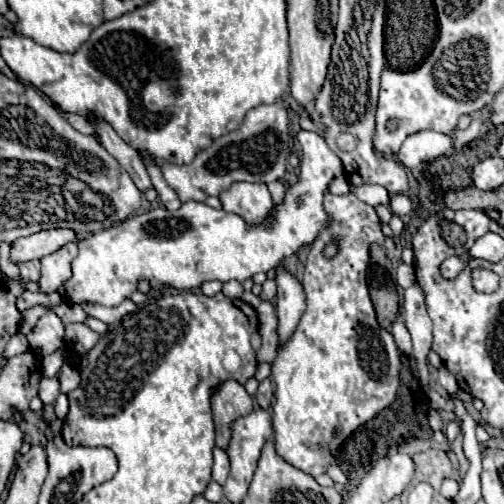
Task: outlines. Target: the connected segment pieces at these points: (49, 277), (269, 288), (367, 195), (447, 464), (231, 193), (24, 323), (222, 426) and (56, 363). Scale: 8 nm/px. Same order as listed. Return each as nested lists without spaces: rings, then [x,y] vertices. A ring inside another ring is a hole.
[[[65,244],[55,254],[41,258],[41,280],[39,288],[41,292],[57,292],[65,280],[71,276],[71,262],[77,258],[77,246]]]
[[[275,272],[267,274],[267,282],[263,284],[261,300],[273,300],[277,296],[277,284],[275,284]]]
[[[359,186],[355,188],[355,194],[369,206],[389,206],[389,194],[383,186]]]
[[[427,450],[413,456],[415,460],[415,482],[425,480],[433,488],[439,488],[445,478],[451,476],[451,460],[445,450]]]
[[[237,182],[231,184],[225,192],[219,196],[223,210],[239,214],[247,222],[261,222],[267,216],[271,216],[273,200],[269,196],[269,190],[265,184],[249,184],[249,182]]]
[[[33,306],[33,308],[29,308],[29,310],[25,310],[23,314],[21,314],[21,332],[29,332],[33,326],[35,326],[35,322],[45,314],[47,310],[45,310],[45,306]]]
[[[229,380],[213,394],[213,416],[217,432],[215,442],[221,450],[227,450],[229,446],[233,420],[247,416],[249,412],[253,412],[253,400],[239,382]]]
[[[57,350],[55,354],[43,358],[41,368],[43,368],[45,378],[53,378],[53,376],[57,376],[57,372],[59,372],[59,368],[61,368],[61,360],[63,360],[63,350]]]

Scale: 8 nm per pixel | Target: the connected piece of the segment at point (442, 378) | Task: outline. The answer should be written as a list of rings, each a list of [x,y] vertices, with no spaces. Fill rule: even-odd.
[[[441,368],[439,370],[439,382],[441,382],[441,386],[453,396],[457,390],[459,390],[459,386],[457,386],[457,380],[455,380],[455,376],[447,370],[447,368]]]

